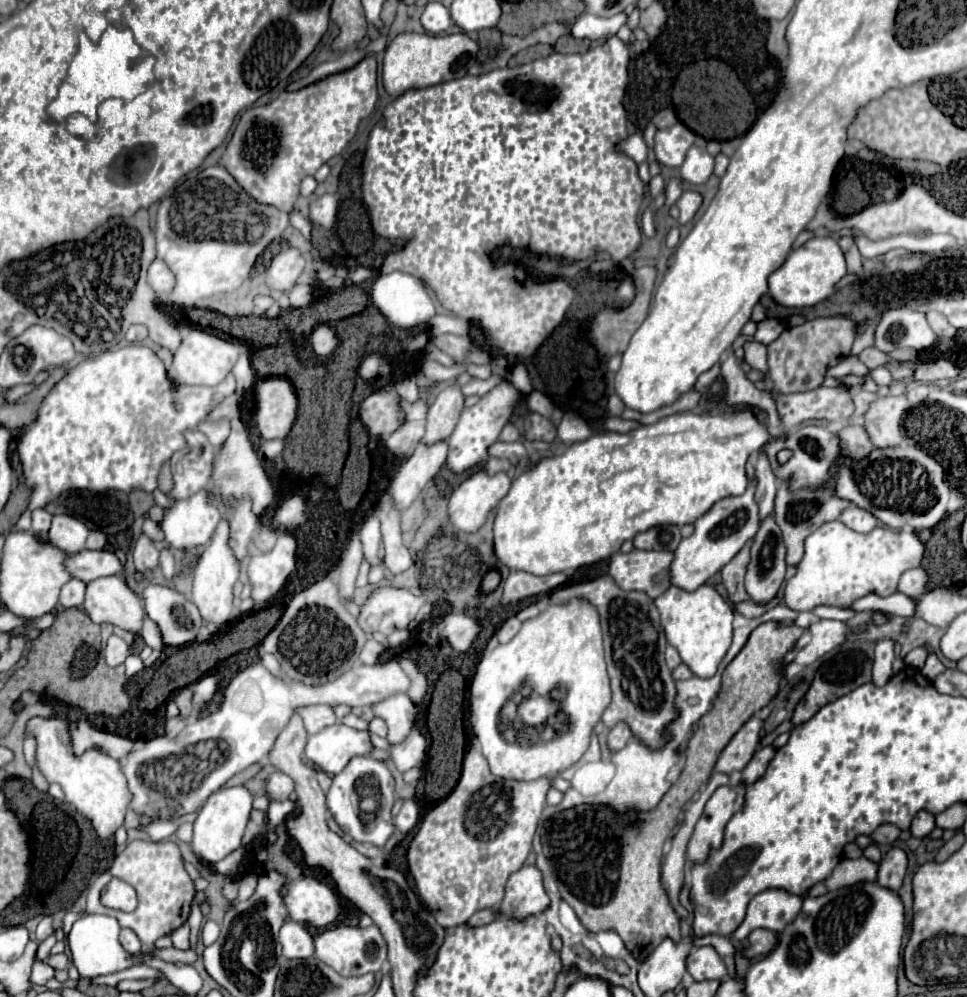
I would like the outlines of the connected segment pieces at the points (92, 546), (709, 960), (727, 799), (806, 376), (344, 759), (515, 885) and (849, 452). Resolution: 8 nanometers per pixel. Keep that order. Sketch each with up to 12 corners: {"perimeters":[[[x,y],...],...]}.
{"perimeters":[[[90,532],[86,540],[88,550],[102,550],[106,534]],[[712,946],[688,956],[694,980],[722,980],[728,970]],[[746,786],[712,794],[688,842],[690,866],[722,846]],[[816,318],[768,346],[776,394],[808,392],[850,356],[854,322]],[[336,722],[308,738],[304,756],[334,776],[370,754],[368,732]],[[536,866],[506,882],[498,914],[526,920],[550,906]],[[862,426],[840,432],[842,450],[850,458],[866,458],[872,442]]]}

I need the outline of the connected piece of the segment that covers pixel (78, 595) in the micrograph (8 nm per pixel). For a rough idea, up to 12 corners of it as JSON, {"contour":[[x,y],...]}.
{"contour":[[68,580],[58,604],[62,608],[84,602],[84,582]]}

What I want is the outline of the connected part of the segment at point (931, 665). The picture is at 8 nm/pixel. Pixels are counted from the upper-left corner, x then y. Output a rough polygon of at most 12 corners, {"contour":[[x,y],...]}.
{"contour":[[936,654],[928,656],[922,674],[934,680],[944,672],[944,664]]}

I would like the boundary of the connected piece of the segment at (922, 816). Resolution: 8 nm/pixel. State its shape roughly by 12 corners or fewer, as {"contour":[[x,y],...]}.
{"contour":[[922,810],[914,816],[910,832],[924,838],[934,830],[934,814]]}

